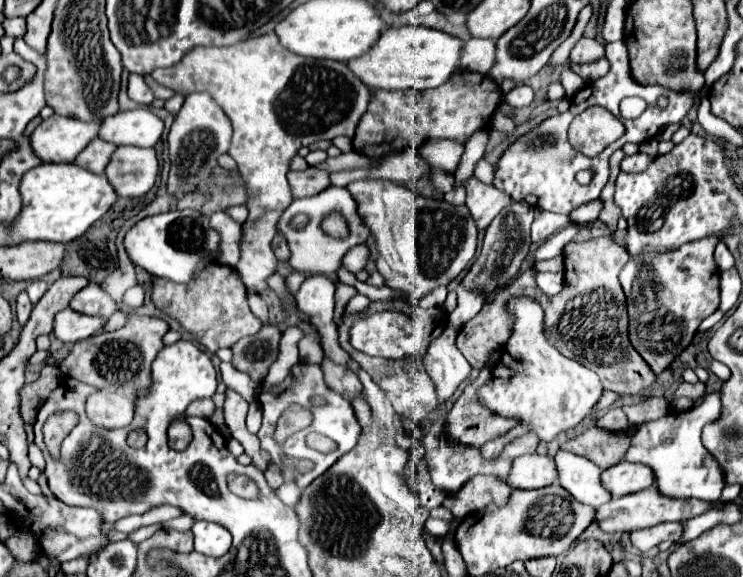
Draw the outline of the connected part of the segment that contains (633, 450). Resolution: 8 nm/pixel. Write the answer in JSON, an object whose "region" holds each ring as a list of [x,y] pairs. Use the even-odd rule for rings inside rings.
{"region":[[[706,392],[700,404],[692,406],[690,410],[684,412],[670,410],[666,416],[658,420],[638,424],[632,434],[632,442],[624,460],[640,462],[652,468],[654,486],[668,498],[678,498],[678,500],[698,498],[706,502],[720,500],[720,492],[724,488],[724,472],[700,440],[704,424],[714,422],[720,416],[720,408],[722,408],[720,392]]]}

